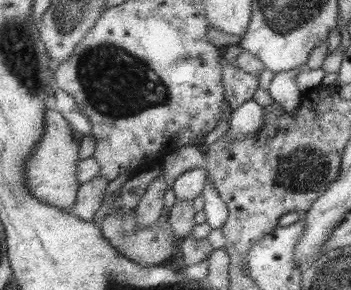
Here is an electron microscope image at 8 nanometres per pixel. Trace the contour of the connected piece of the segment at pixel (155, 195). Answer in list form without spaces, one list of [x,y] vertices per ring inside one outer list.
[[[156,176],[146,187],[143,195],[135,206],[137,226],[151,226],[163,212],[163,194],[167,190],[161,176]]]

